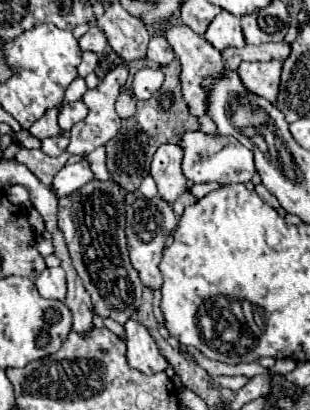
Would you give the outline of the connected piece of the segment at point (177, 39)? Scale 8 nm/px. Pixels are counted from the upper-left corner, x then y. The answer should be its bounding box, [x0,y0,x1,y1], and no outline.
[165,24,229,116]

